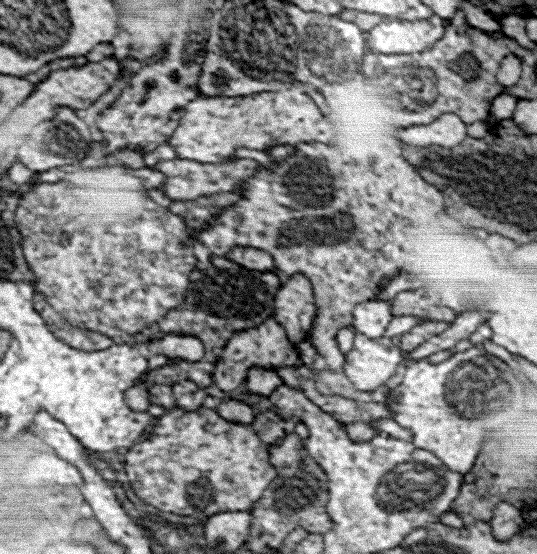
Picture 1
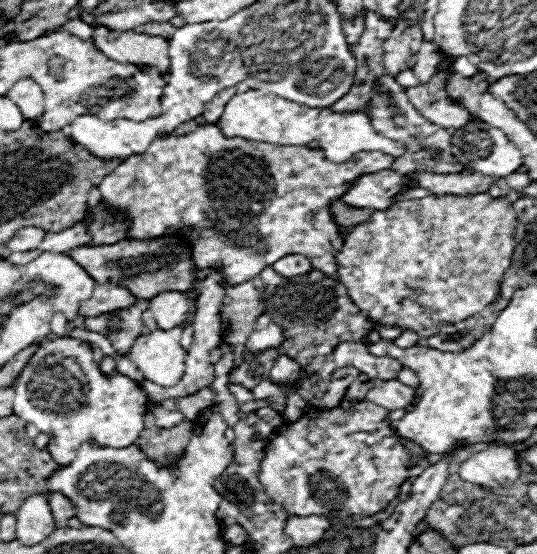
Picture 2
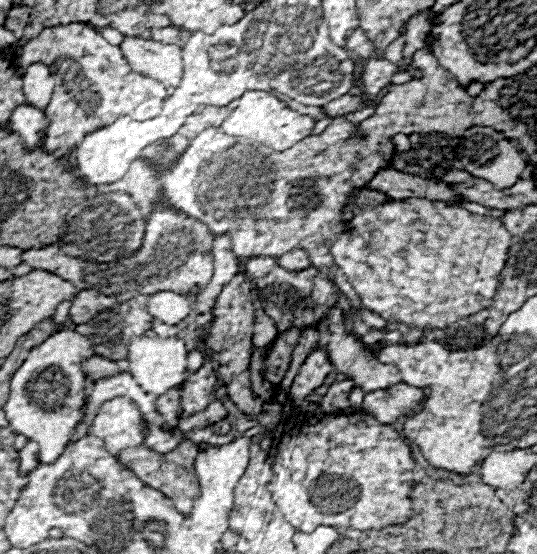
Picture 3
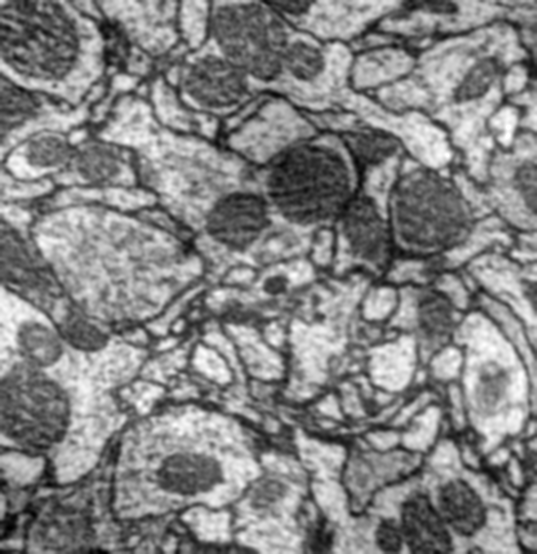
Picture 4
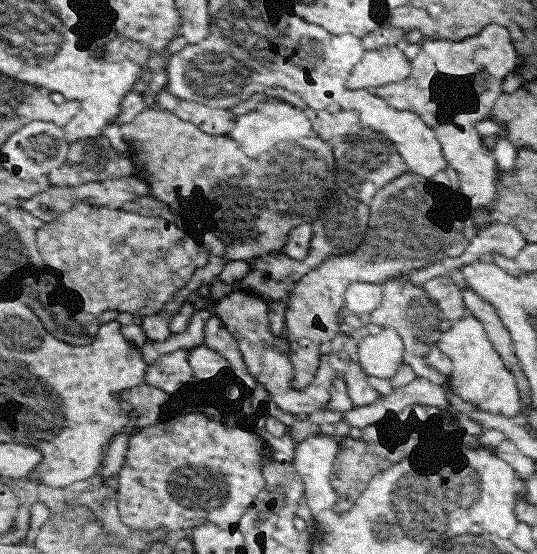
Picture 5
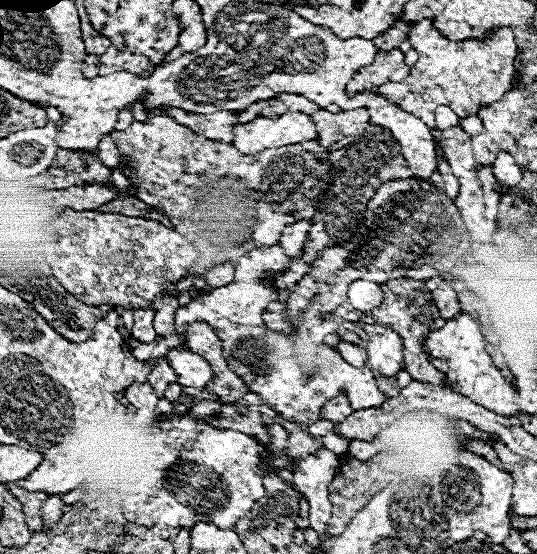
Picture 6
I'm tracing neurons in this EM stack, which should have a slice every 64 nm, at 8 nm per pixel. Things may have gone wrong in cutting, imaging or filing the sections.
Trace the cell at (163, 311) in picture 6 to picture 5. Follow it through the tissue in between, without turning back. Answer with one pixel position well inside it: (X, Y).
(179, 325)

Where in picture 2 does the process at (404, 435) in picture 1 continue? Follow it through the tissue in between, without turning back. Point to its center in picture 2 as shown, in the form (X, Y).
(159, 418)

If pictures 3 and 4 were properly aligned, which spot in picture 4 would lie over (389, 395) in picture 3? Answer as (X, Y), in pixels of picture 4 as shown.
(144, 387)

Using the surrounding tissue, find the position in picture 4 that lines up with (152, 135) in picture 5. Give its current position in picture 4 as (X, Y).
(154, 146)

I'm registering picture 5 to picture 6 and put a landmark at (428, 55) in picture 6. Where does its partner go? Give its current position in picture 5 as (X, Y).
(424, 57)

